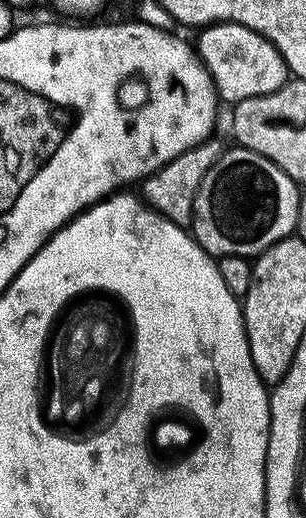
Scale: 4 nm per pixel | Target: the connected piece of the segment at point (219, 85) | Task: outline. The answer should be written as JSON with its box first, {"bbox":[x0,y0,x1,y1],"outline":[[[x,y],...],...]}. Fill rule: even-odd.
{"bbox":[197,24,289,105],"outline":[[[208,24],[202,29],[197,43],[199,57],[203,65],[211,72],[215,90],[220,101],[228,105],[240,104],[245,98],[257,98],[265,94],[273,94],[286,84],[289,79],[289,69],[281,54],[261,34],[249,30],[240,24]]]}

